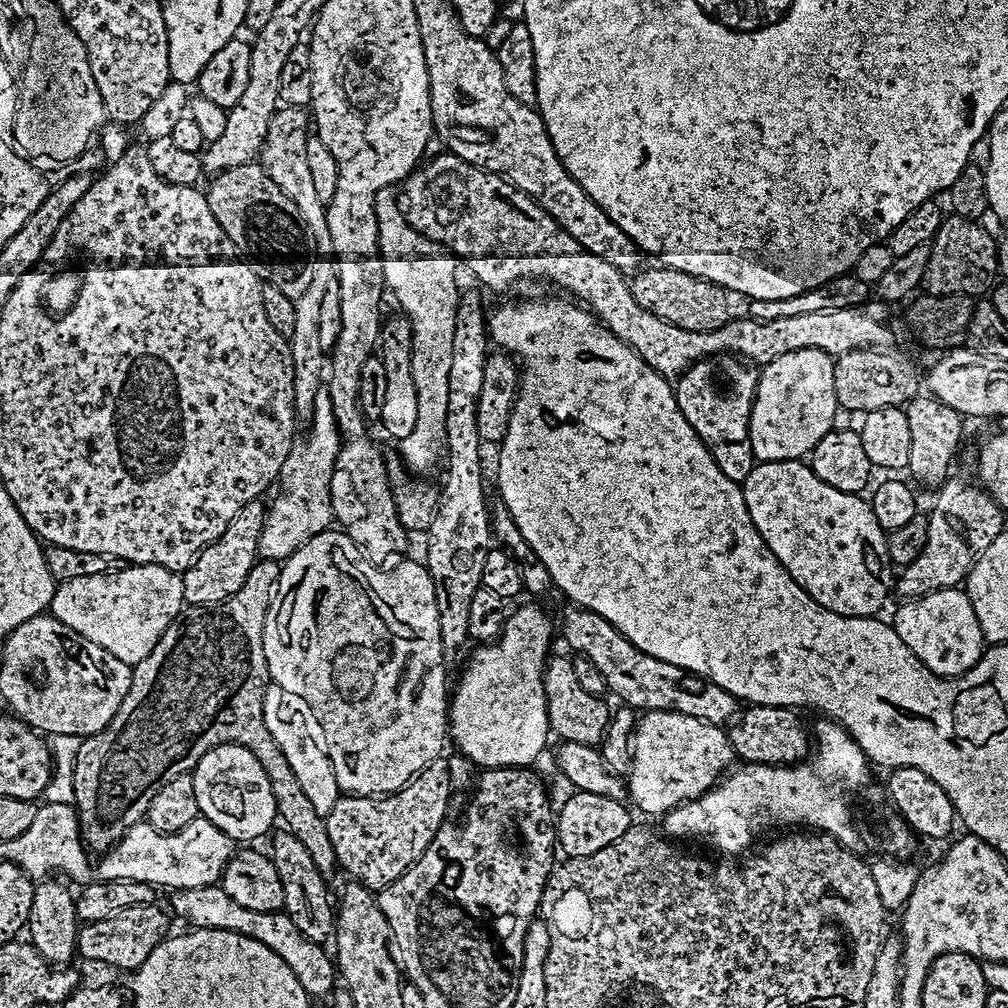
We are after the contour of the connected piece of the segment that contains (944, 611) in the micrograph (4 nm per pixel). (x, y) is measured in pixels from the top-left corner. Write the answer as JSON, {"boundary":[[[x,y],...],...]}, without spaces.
{"boundary":[[[959,587],[944,588],[904,604],[897,610],[894,619],[898,638],[902,638],[902,642],[906,642],[906,646],[910,646],[910,650],[914,650],[918,659],[934,674],[959,678],[970,671],[984,655],[986,641],[967,591]]]}

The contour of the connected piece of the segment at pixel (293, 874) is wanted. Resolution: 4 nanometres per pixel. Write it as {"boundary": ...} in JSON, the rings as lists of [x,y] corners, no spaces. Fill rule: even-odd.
{"boundary":[[[287,830],[277,831],[271,837],[272,852],[270,859],[278,870],[278,878],[282,878],[284,887],[283,911],[288,917],[310,938],[310,942],[331,945],[336,938],[336,921],[338,919],[337,909],[334,907],[334,896],[328,893],[329,881],[322,878],[318,866],[314,866],[314,858],[310,858],[310,853],[306,851],[306,846],[294,838],[294,834]],[[277,835],[277,836],[276,836]],[[276,836],[276,837],[275,837]]]}

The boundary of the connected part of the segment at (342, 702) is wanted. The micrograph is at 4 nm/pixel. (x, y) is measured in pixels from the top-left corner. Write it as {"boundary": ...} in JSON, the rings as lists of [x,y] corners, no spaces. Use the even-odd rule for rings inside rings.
{"boundary":[[[329,530],[310,538],[304,546],[287,560],[280,570],[280,585],[276,588],[274,607],[269,611],[264,623],[264,653],[268,663],[268,675],[271,683],[298,694],[314,710],[320,729],[328,739],[328,753],[334,766],[334,774],[340,783],[340,791],[353,796],[371,796],[377,794],[395,794],[401,788],[407,788],[419,777],[425,768],[441,759],[440,751],[444,740],[450,736],[450,684],[444,673],[446,657],[440,637],[440,611],[436,601],[436,584],[432,574],[423,563],[415,564],[408,560],[400,568],[400,588],[384,572],[379,572],[377,565],[362,551],[361,545],[348,537],[347,531]]]}

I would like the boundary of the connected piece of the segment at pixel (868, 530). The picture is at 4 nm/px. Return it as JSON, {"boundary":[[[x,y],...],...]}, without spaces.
{"boundary":[[[803,459],[757,463],[742,487],[750,518],[758,534],[762,534],[774,558],[782,562],[794,582],[798,582],[798,586],[802,586],[802,590],[806,590],[814,602],[839,616],[875,617],[879,613],[876,611],[894,592],[894,565],[888,559],[888,536],[882,526],[878,526],[878,518],[874,518],[867,499],[826,486],[826,482],[822,482],[822,478],[818,478],[818,474],[814,474],[812,467]]]}

